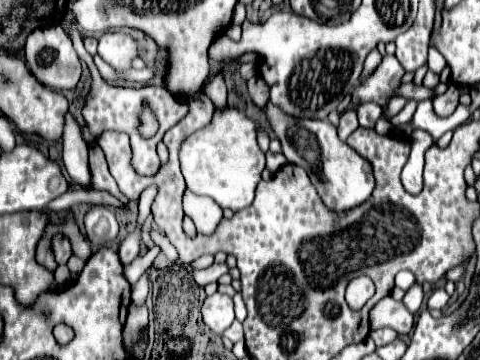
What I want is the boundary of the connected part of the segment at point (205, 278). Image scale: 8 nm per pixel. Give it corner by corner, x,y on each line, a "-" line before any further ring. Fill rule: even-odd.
213,263
213,265
211,265
211,267
207,267
207,269
193,271
193,279
195,279
195,283
197,283
197,285
205,287
207,283
217,281
217,279
219,279
221,275
225,275
225,273
233,275
233,269
229,269
229,267
227,267
227,263

